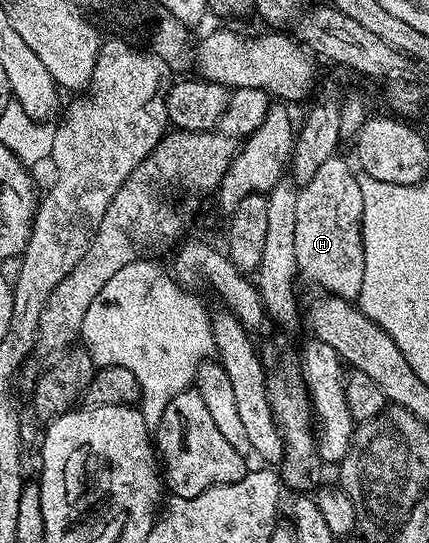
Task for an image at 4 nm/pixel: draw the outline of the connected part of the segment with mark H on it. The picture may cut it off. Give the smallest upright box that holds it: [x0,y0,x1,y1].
[293,156,365,300]

